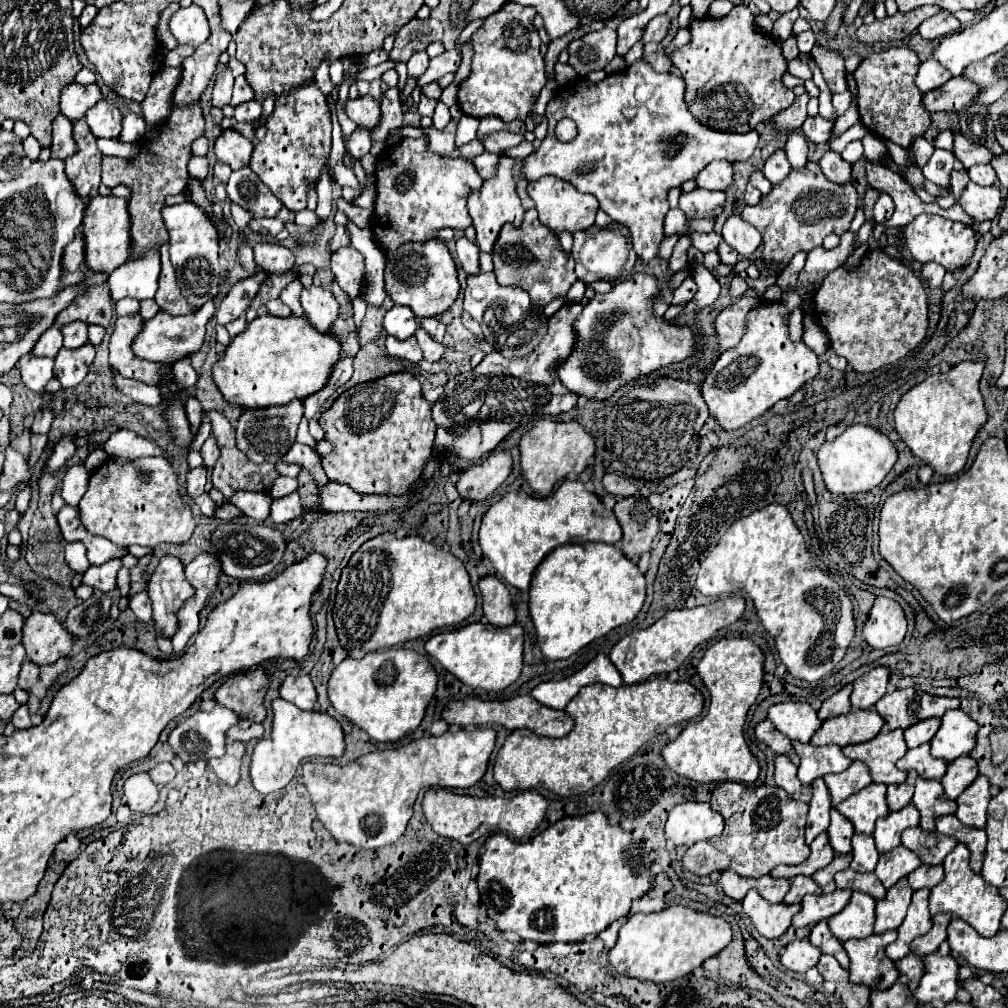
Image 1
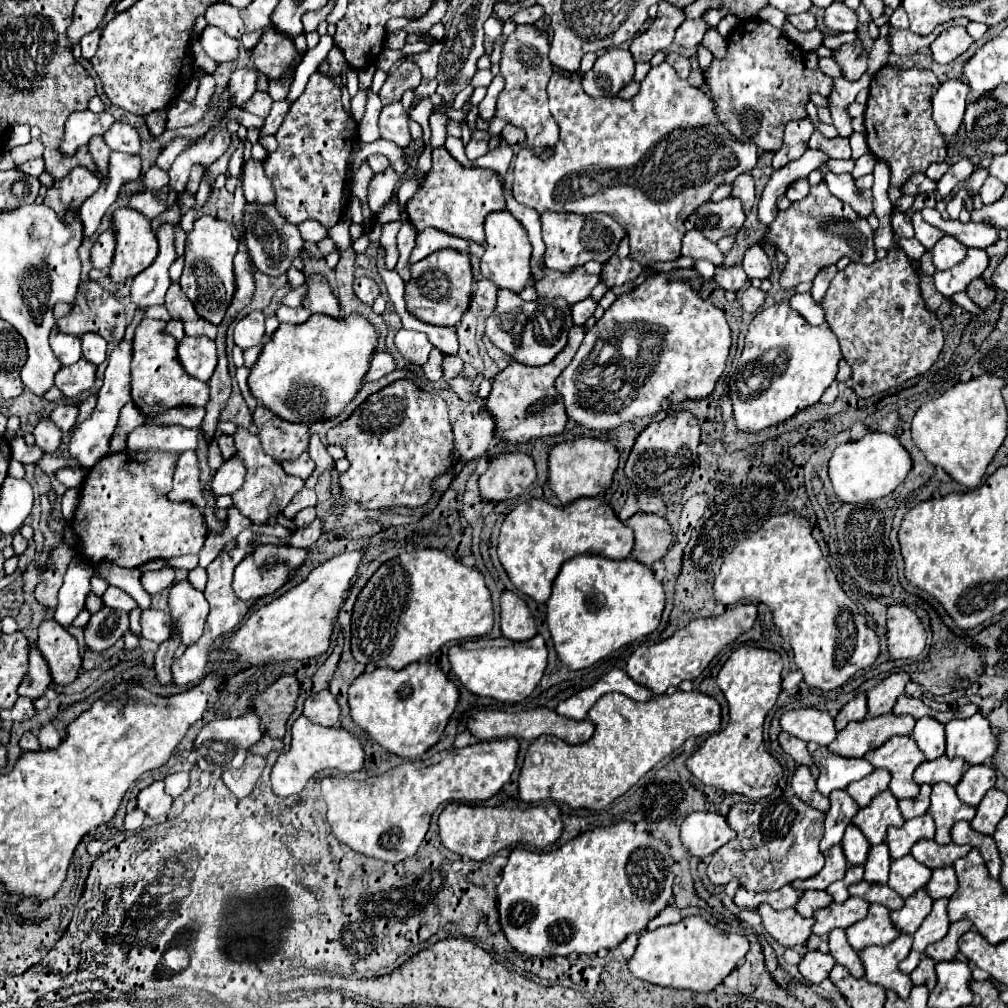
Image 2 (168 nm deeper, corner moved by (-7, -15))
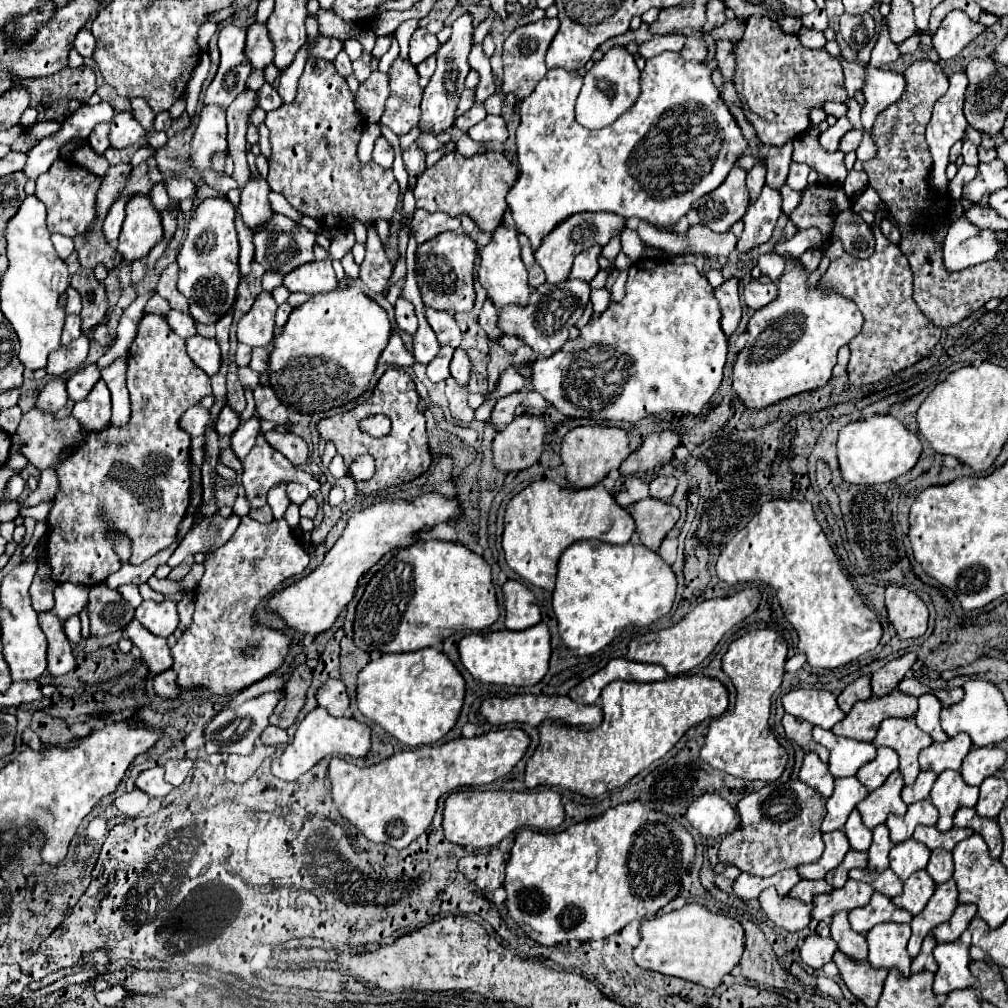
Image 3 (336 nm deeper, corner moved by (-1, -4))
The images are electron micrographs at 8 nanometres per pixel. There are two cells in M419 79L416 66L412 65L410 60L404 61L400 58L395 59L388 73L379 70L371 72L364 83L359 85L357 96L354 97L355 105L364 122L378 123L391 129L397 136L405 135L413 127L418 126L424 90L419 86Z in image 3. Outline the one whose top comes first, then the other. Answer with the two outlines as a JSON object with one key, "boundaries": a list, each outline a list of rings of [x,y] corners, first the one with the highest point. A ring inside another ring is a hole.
{"boundaries":[[[[395,59],[388,76],[390,94],[378,124],[402,136],[419,124],[424,89],[419,86],[417,68],[410,60]]],[[[379,70],[371,72],[364,83],[359,85],[354,102],[365,123],[378,123],[381,120],[389,94],[388,73]]]]}

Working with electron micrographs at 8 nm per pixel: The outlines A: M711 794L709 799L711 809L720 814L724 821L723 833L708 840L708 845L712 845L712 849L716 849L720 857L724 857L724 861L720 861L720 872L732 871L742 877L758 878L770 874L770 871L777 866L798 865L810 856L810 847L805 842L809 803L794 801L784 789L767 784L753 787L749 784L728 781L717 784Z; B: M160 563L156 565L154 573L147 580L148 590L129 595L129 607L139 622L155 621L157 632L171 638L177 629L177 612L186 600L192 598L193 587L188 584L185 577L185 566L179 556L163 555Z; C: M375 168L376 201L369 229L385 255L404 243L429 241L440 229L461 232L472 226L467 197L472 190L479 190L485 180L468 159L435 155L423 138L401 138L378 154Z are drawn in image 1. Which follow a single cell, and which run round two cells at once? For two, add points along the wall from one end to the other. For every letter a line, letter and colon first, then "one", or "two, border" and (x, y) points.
A: one
B: two, border (147, 591), (152, 607), (153, 619)
C: one

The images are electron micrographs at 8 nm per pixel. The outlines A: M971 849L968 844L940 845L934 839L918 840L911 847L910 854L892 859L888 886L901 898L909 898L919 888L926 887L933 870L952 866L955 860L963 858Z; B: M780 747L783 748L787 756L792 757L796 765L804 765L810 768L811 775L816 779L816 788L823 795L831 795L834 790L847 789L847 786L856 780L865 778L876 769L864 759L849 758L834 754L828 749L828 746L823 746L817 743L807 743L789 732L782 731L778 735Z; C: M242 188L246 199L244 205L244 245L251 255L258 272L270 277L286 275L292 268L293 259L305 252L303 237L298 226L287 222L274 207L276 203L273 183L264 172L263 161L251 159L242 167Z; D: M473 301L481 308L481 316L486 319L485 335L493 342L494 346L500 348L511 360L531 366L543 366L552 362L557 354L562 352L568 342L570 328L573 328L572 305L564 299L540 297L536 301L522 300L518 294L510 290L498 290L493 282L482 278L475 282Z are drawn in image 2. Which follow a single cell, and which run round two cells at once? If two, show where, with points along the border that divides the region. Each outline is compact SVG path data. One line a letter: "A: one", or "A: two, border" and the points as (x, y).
A: two, border (910, 852), (921, 863), (931, 871)
B: two, border (808, 743), (807, 750), (819, 771), (816, 778)
C: two, border (246, 203), (256, 202), (273, 205)
D: two, border (498, 290), (495, 306), (485, 318)

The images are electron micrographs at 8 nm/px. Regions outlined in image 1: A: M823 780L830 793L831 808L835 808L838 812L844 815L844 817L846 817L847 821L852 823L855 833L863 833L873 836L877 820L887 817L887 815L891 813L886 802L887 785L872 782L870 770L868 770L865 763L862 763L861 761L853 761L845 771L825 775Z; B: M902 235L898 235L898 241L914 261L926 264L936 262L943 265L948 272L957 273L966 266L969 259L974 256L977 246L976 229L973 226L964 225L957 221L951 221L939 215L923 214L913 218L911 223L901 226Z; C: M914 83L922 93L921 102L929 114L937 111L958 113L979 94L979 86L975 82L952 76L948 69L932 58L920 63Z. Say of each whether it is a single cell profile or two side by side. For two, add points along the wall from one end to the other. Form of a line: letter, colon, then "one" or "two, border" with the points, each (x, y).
A: two, border (873, 782), (863, 789), (850, 794), (834, 807)
B: one
C: two, border (953, 76), (938, 87), (922, 93)

